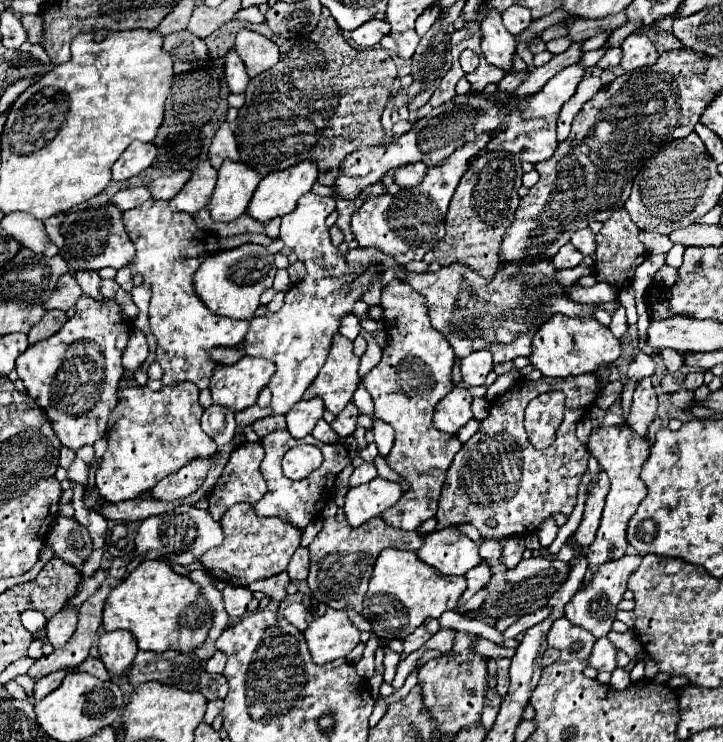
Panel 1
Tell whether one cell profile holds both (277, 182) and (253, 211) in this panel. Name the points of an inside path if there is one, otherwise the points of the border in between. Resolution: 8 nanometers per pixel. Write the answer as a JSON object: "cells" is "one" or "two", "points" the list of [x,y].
{"cells":"one","points":[[266,204]]}

